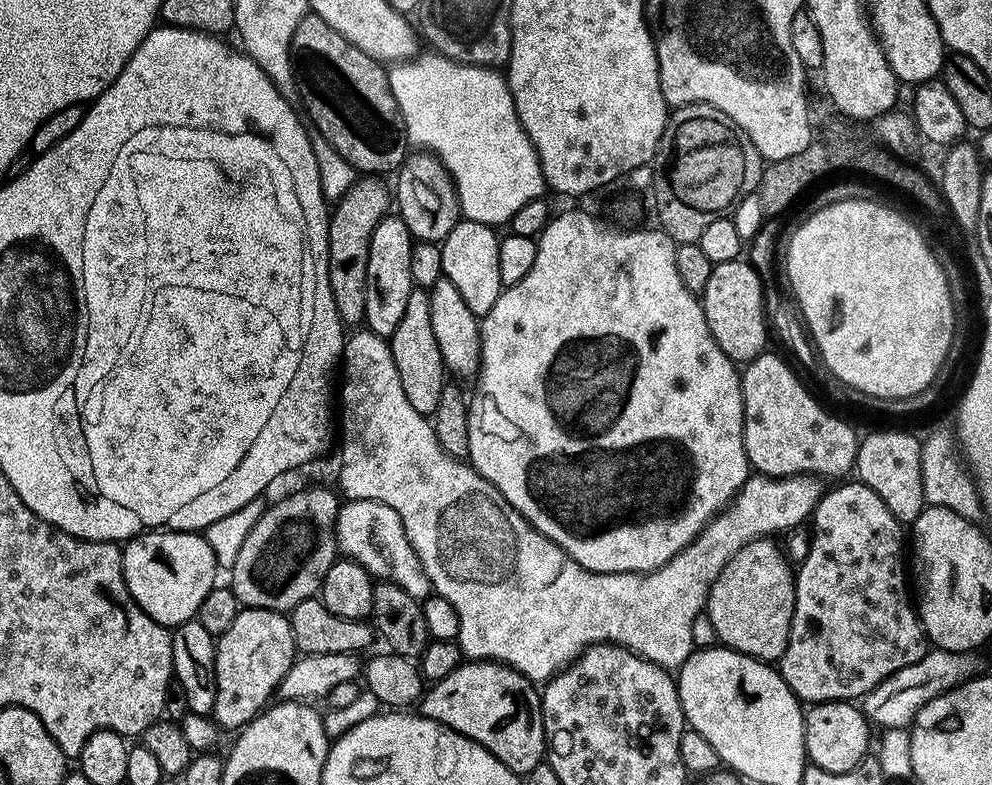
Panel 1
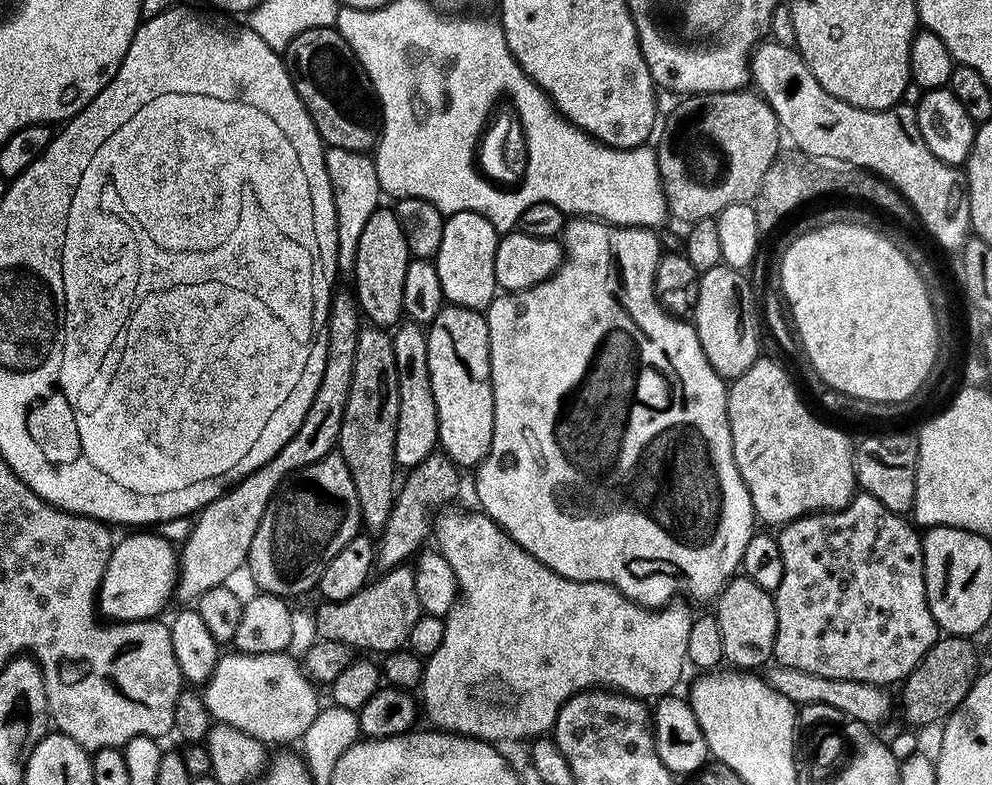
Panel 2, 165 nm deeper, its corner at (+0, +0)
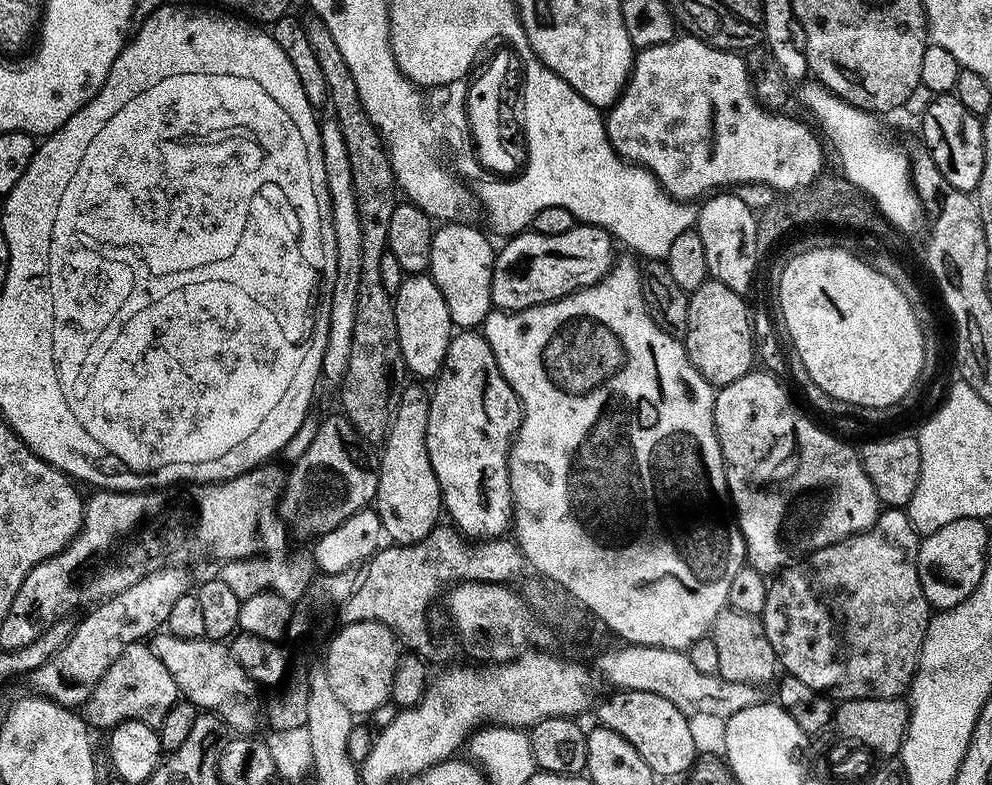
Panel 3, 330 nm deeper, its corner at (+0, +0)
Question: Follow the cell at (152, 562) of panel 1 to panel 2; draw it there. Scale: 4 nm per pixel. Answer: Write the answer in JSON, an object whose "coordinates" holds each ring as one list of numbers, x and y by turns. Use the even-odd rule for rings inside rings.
{"coordinates":[[151,531,133,532,136,532,133,536,124,536,121,540,119,537,113,543,110,562,106,562,106,570,100,583,98,612,101,617,112,622,159,617,164,603,173,599,178,579,177,549]]}

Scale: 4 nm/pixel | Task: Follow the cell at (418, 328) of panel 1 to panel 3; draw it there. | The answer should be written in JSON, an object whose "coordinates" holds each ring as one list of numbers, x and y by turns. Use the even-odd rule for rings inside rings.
{"coordinates":[[409,383,378,452,378,490,374,507,384,527,384,535,393,545,422,542,422,538,426,538,426,534,430,534,442,520,438,478,434,466,430,466,430,454,426,450,429,403,429,393]]}

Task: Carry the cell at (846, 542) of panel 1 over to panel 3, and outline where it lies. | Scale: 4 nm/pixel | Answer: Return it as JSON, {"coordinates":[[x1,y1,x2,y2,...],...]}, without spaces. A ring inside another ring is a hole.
{"coordinates":[[885,507,881,511,880,517,865,532,847,536,846,539,834,542,830,546,822,546,818,551,809,552,807,556,789,564,787,568,783,569,773,579,777,580,774,582,772,580,768,584,766,604,762,613,764,633,766,638,770,638,770,646,774,646,774,654,776,655,779,667,787,675,806,682,806,686,814,686,814,690,823,692,840,702,861,700,862,698,890,700,907,693,913,676,920,666,920,652,924,649,924,639,928,634,928,625,931,624,934,615,934,609,928,603,926,594,922,590,920,571,916,565,916,559,920,553,920,541,921,537,912,528,905,509]]}

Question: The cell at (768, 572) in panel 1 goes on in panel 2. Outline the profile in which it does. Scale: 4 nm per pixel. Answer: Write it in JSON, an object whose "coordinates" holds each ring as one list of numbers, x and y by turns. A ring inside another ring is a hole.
{"coordinates":[[740,574,724,585,715,604,714,614,718,618,718,626,722,626,725,661,740,670,756,670,759,664,767,665,773,659,772,647,776,641,776,602,773,593]]}

